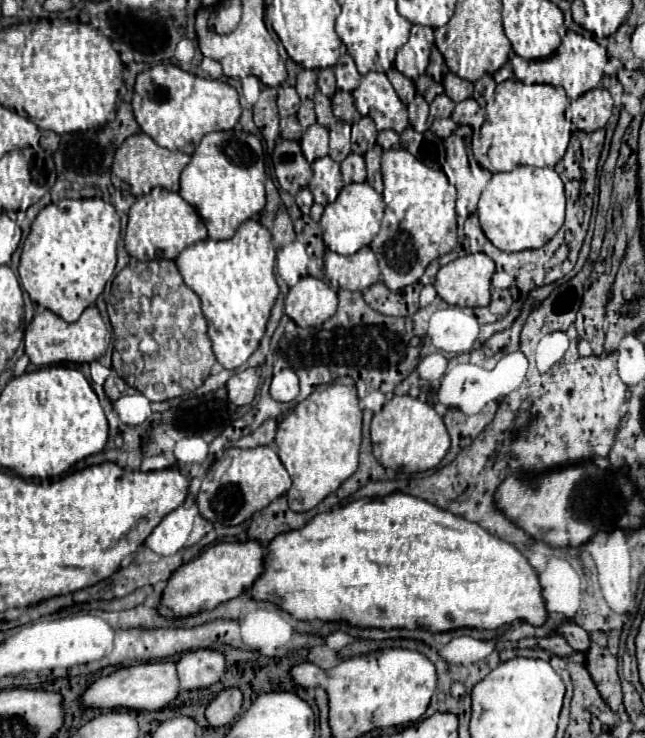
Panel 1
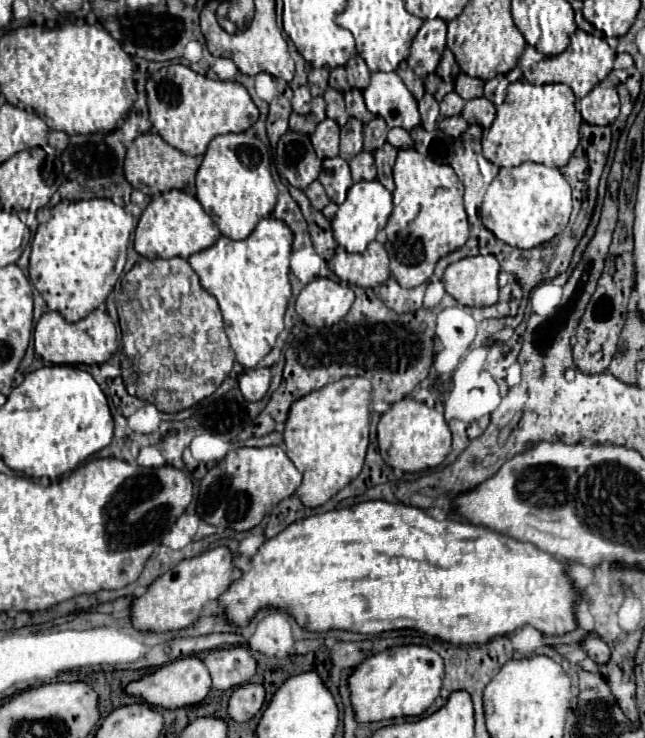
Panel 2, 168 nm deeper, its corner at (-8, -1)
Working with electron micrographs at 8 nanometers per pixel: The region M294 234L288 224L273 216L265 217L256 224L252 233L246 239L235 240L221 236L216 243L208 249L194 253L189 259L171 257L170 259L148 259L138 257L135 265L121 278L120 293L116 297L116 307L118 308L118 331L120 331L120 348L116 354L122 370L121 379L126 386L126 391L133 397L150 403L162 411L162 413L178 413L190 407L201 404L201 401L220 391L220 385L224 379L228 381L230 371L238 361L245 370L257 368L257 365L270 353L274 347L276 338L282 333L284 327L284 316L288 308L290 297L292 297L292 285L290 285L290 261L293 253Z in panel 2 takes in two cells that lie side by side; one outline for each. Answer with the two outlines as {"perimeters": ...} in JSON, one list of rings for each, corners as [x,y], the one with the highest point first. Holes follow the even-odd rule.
{"perimeters":[[[[270,216],[261,219],[246,239],[221,236],[214,245],[187,259],[202,287],[217,299],[231,349],[245,370],[257,368],[285,329],[284,316],[292,297],[289,276],[293,242],[288,224]]],[[[139,256],[120,281],[121,290],[116,297],[120,348],[116,357],[120,362],[121,379],[126,391],[167,414],[201,404],[201,401],[220,391],[220,385],[224,379],[228,381],[237,359],[224,328],[218,301],[202,287],[190,263],[180,257],[148,259]]]]}

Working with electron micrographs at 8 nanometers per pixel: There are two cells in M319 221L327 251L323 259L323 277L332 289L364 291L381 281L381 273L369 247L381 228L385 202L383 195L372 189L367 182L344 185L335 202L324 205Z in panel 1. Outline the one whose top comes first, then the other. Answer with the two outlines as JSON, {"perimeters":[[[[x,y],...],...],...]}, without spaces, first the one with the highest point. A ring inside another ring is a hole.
{"perimeters":[[[[367,182],[344,185],[335,202],[324,205],[319,221],[322,227],[323,241],[327,251],[336,252],[341,256],[352,256],[358,250],[369,246],[381,228],[385,202],[383,195],[372,189]]],[[[369,246],[358,250],[352,256],[341,256],[336,252],[325,251],[323,277],[332,289],[364,291],[381,281],[381,273]]]]}

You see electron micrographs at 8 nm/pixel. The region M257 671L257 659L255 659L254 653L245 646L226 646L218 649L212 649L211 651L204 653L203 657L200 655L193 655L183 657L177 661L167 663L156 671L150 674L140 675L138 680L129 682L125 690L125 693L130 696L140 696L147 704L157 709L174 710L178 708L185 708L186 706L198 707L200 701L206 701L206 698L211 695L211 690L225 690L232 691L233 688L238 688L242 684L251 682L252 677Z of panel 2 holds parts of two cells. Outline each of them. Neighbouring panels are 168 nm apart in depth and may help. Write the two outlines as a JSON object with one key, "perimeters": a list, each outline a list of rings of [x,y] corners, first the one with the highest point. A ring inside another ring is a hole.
{"perimeters":[[[[226,646],[204,653],[204,664],[210,672],[213,690],[232,691],[251,682],[257,671],[257,659],[245,646]]],[[[193,655],[167,663],[153,673],[140,675],[138,680],[129,682],[124,690],[130,696],[142,697],[149,706],[165,711],[183,709],[186,706],[198,707],[200,701],[204,703],[206,698],[211,695],[213,684],[203,657]]]]}

